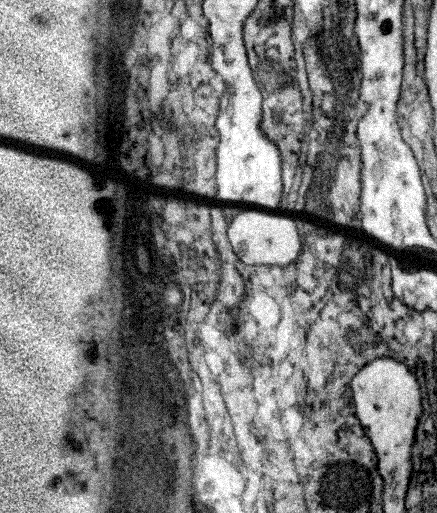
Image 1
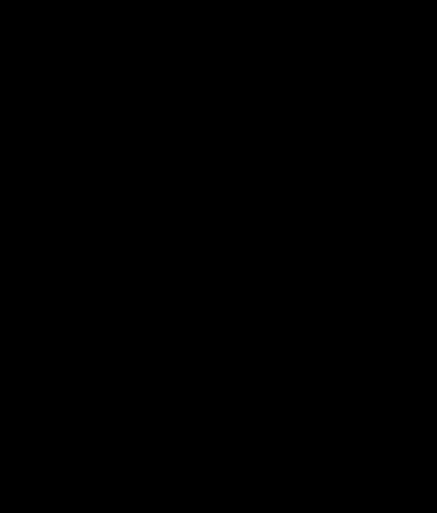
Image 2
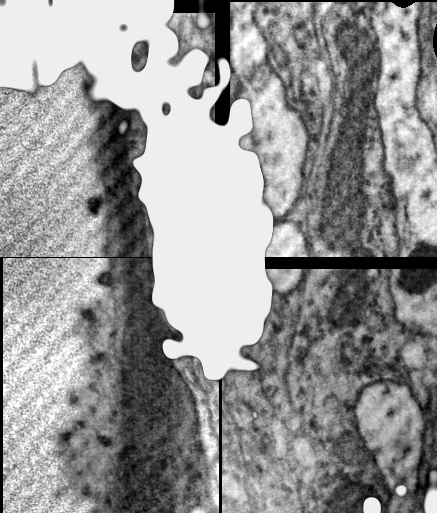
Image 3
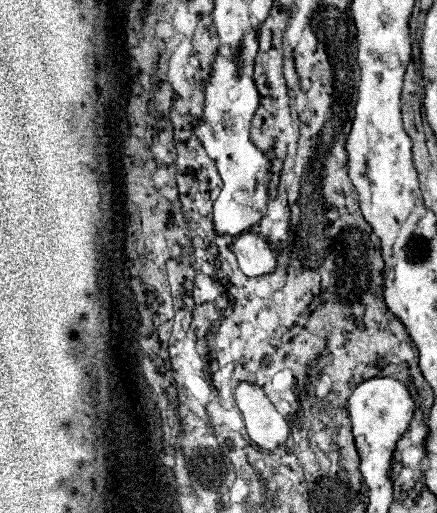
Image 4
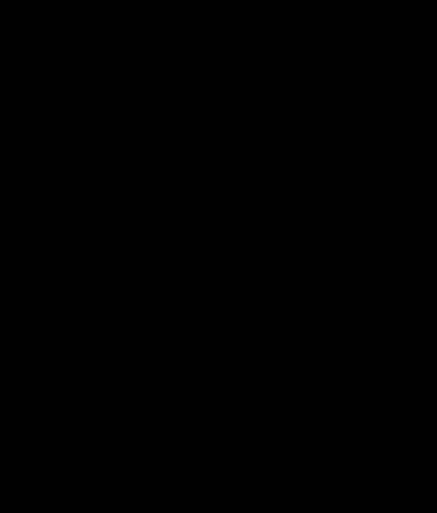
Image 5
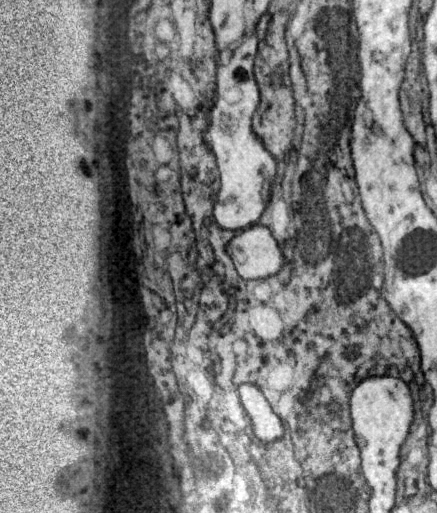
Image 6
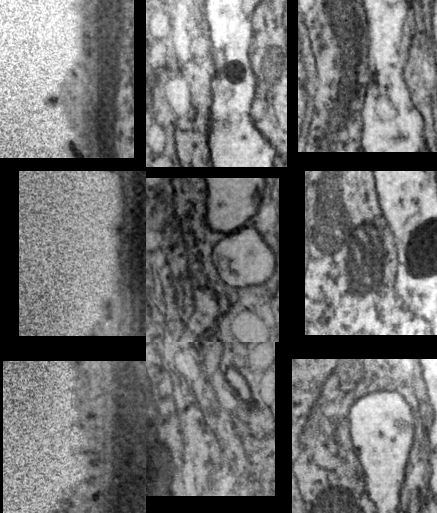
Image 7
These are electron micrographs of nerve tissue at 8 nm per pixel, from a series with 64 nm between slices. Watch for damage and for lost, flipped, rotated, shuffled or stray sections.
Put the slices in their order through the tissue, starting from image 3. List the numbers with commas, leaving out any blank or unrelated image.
3, 1, 7, 6, 4

